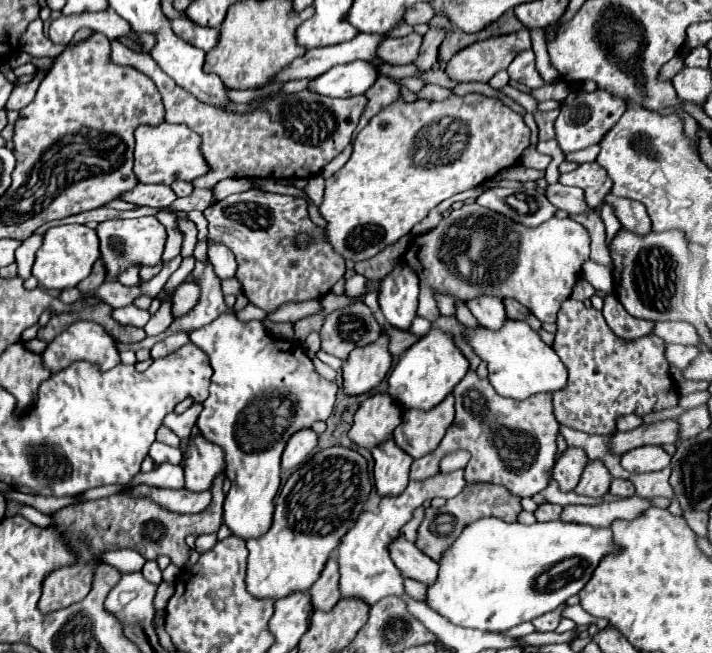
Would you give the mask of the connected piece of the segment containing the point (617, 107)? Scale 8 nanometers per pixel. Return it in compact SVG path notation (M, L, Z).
M596 89L592 93L586 91L572 91L564 101L560 115L556 119L556 141L564 153L572 153L578 149L586 149L588 145L596 145L606 131L612 129L612 125L622 117L626 111L626 103L608 91Z

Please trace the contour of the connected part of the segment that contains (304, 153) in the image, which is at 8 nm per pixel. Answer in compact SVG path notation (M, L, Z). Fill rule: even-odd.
M112 41L112 61L118 65L132 65L146 73L162 93L168 123L184 123L200 135L200 153L208 163L208 175L194 179L196 189L212 189L222 179L310 179L322 167L342 153L356 129L356 111L350 113L350 99L332 99L316 95L314 91L298 93L270 93L256 97L250 113L228 113L212 105L200 103L188 91L178 87L148 53L136 53L122 43Z

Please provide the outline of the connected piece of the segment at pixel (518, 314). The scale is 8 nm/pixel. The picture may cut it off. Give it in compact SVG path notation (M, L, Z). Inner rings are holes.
M506 299L504 301L504 307L506 307L506 315L510 319L520 319L520 321L526 321L534 331L538 331L542 327L540 321L534 321L532 313L522 305L522 303L516 303L516 299Z

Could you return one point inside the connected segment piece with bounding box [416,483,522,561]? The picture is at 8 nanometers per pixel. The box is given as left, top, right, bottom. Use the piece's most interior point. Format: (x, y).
(441, 526)

